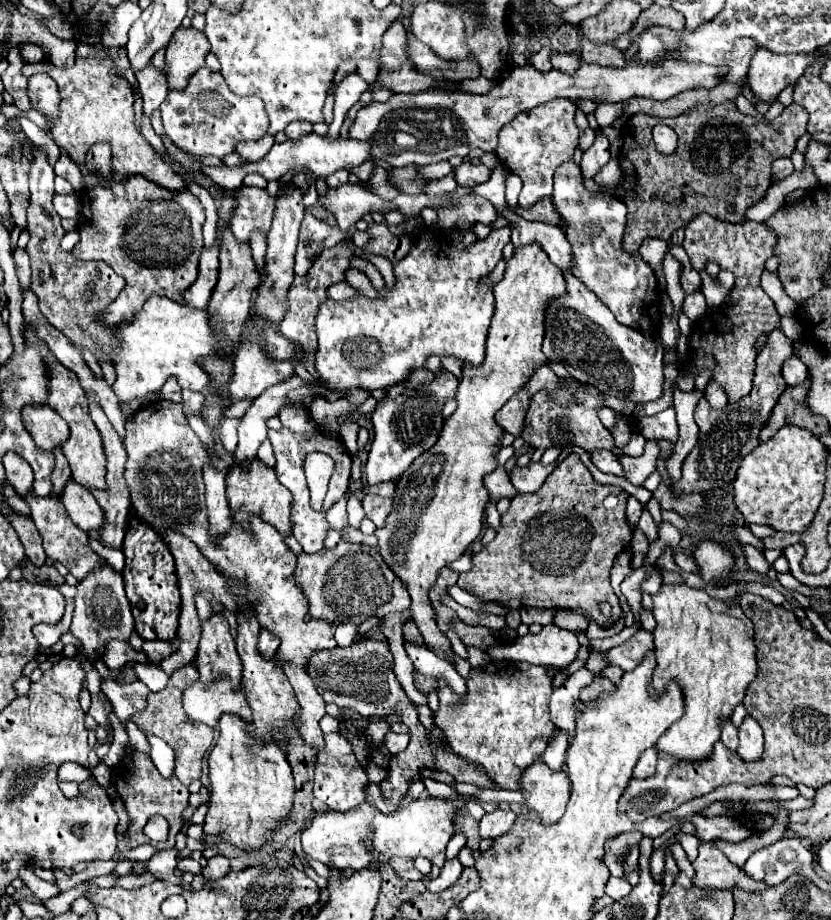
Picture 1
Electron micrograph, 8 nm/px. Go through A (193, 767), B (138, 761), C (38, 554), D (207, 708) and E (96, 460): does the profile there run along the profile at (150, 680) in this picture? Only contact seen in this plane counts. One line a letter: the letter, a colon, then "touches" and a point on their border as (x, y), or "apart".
A: touches (163, 688)
B: apart
C: apart
D: apart
E: apart

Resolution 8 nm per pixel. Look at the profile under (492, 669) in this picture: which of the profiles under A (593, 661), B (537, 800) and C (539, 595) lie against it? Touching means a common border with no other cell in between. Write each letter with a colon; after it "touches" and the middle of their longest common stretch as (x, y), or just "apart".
A: apart
B: touches (523, 772)
C: apart

